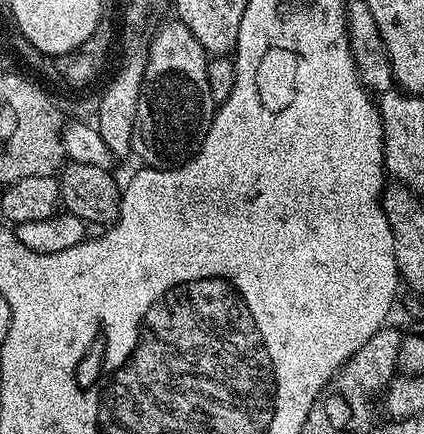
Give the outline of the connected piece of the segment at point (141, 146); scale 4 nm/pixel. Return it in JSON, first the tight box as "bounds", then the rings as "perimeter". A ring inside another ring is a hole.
{"bounds":[132,23,216,168],"perimeter":[[[173,23],[164,25],[146,48],[140,106],[132,130],[132,152],[148,168],[178,168],[194,159],[216,111],[206,73],[208,54],[188,26]]]}

